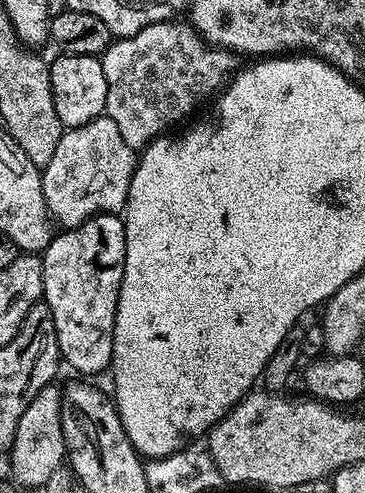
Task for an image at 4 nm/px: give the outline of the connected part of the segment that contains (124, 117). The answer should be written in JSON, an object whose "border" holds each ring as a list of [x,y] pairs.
{"border":[[[182,20],[157,22],[144,27],[131,38],[111,41],[106,53],[101,55],[104,80],[108,84],[105,117],[114,121],[116,128],[120,128],[120,136],[124,136],[124,144],[135,152],[145,150],[148,143],[163,137],[169,126],[184,121],[205,98],[213,99],[240,66],[239,59],[231,51],[208,44],[189,21],[178,21]]]}

